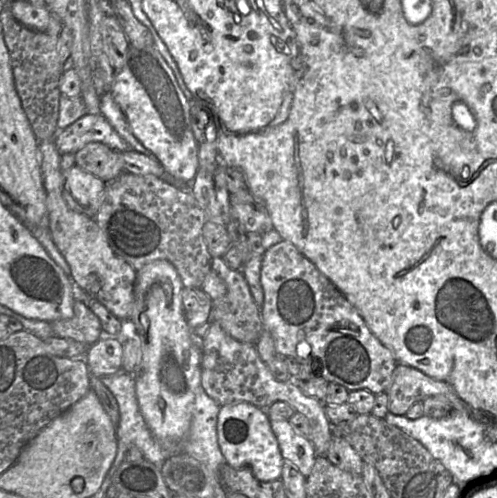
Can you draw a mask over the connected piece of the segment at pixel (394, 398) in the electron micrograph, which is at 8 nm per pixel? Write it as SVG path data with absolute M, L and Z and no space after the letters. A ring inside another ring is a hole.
M397 364L392 382L385 392L389 397L389 411L395 415L405 415L414 403L435 395L445 396L453 410L467 410L470 414L470 405L447 382L406 364Z

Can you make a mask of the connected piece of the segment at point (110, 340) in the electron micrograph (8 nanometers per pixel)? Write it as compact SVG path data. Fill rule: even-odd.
M101 337L89 347L85 355L90 375L102 378L123 371L123 349L124 344L117 340L117 337Z

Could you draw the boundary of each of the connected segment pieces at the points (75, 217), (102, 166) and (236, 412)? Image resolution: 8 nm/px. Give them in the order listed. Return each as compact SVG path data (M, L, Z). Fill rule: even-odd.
M52 139L39 142L43 186L46 191L49 231L71 269L73 283L102 303L122 321L131 319L134 306L136 270L111 249L103 231L93 218L71 210L63 197L61 155Z
M91 142L75 153L75 164L105 183L124 171L122 153L100 142Z
M248 402L220 406L217 434L220 449L230 466L250 469L260 481L270 482L281 479L284 458L266 410Z

